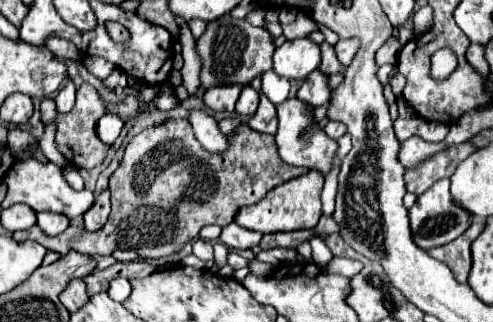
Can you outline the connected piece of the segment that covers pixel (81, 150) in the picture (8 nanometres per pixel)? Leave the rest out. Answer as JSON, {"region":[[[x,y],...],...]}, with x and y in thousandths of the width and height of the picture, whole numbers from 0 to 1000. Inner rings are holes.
{"region":[[[166,261],[154,286],[154,323],[142,348],[134,354],[122,354],[114,342],[114,317],[101,311],[101,304],[89,304],[85,311],[85,329],[81,329],[81,348],[85,348],[85,379],[89,385],[114,385],[114,453],[122,466],[122,478],[146,509],[154,516],[158,528],[187,528],[195,516],[203,516],[223,466],[223,447],[211,447],[203,429],[199,429],[199,410],[195,410],[195,385],[199,373],[211,360],[211,354],[235,354],[243,360],[247,373],[260,373],[268,366],[276,348],[280,348],[280,304],[272,292],[260,292],[256,311],[239,317],[239,323],[211,323],[211,311],[203,304],[203,292],[183,267],[183,261]]]}

